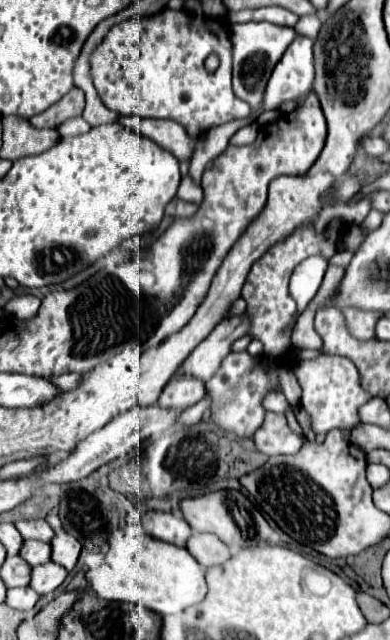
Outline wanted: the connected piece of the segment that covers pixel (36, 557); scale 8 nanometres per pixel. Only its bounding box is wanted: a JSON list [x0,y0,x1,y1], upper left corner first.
[18,540,50,566]

